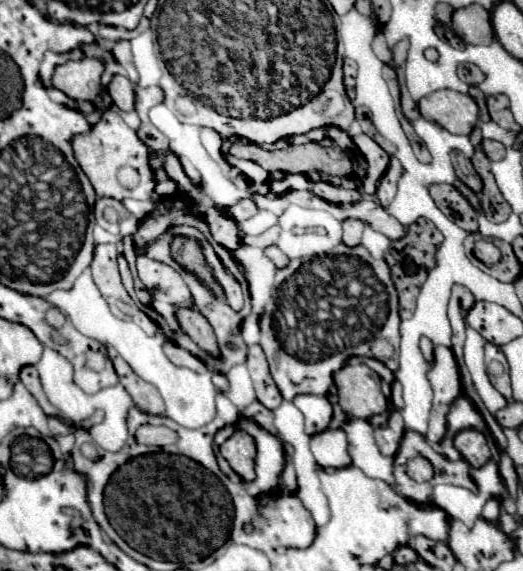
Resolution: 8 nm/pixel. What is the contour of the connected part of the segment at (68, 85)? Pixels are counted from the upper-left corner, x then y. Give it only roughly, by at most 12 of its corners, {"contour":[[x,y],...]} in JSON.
{"contour":[[69,60],[55,68],[53,86],[73,100],[101,92],[103,62]]}

